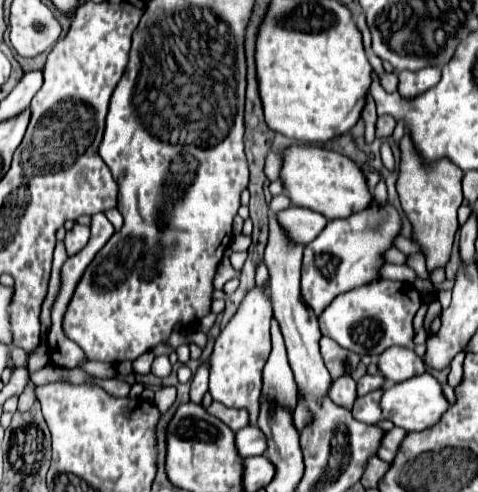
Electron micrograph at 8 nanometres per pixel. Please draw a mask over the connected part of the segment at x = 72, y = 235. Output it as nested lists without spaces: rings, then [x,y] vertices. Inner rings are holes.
[[[75,223],[75,227],[67,233],[65,237],[65,247],[67,247],[67,255],[73,257],[73,253],[79,253],[89,241],[89,227],[87,225],[79,225]]]

